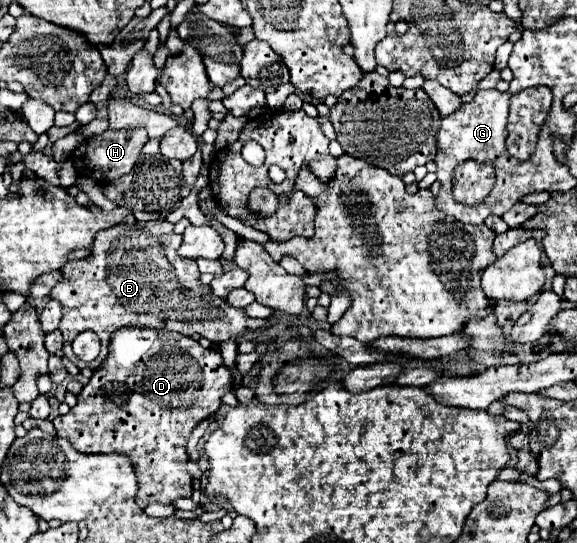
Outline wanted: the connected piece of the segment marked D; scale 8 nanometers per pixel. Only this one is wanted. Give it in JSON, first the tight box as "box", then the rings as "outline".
{"box":[52,328,232,508],"outline":[[[148,328],[120,330],[112,334],[110,354],[78,394],[78,404],[66,416],[54,418],[52,424],[56,434],[66,438],[78,452],[122,452],[130,456],[140,486],[136,494],[140,508],[152,502],[172,504],[176,498],[192,496],[192,476],[186,470],[188,454],[184,446],[192,426],[202,420],[186,422],[186,414],[176,414],[176,408],[184,412],[186,408],[218,402],[232,390],[232,376],[220,352],[202,348],[188,336],[160,334]]]}

